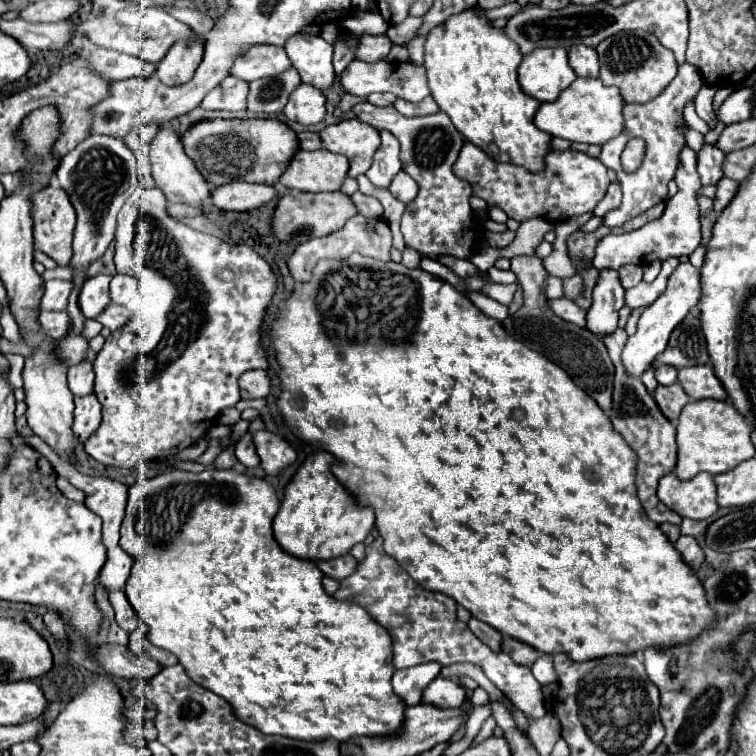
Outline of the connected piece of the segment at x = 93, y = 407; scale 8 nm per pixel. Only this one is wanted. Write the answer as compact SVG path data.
M96 395L74 397L74 403L76 403L76 409L74 409L74 425L72 425L72 429L74 429L76 439L84 443L96 431L96 427L102 421L100 403L98 403Z

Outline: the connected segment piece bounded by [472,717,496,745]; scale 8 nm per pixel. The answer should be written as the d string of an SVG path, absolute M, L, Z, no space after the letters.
M488 717L486 719L486 723L482 725L482 729L480 729L480 733L474 737L474 741L472 741L472 745L478 745L478 743L482 743L484 739L488 739L490 735L492 735L492 731L494 731L494 727L496 727L496 721L494 721L494 717Z

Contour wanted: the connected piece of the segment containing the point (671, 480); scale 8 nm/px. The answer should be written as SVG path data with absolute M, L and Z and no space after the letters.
M674 473L658 481L660 501L688 519L710 519L718 511L716 485L710 473L698 473L688 481L680 481Z

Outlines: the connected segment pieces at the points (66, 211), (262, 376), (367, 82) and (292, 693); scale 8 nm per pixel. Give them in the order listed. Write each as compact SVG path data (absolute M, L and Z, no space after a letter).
M50 185L34 195L34 205L32 205L32 217L34 217L34 247L52 257L58 265L66 265L72 257L72 231L76 223L76 213L74 207L62 187Z
M262 369L244 371L244 375L240 375L238 385L240 385L242 399L258 399L258 397L266 397L270 393L268 375Z
M354 59L346 71L338 77L340 85L346 93L356 95L356 97L368 97L370 93L394 93L406 101L418 103L424 97L430 95L428 83L426 83L426 71L422 65L414 65L414 63L388 63L388 61L376 61L376 63L364 63Z
M206 467L200 473L172 469L152 479L138 481L128 489L128 507L120 529L122 549L134 557L130 577L124 585L124 593L128 601L142 617L142 621L148 625L150 641L156 647L174 653L194 683L224 697L228 703L232 703L234 713L240 721L258 727L266 735L284 735L302 741L322 741L328 737L336 741L348 741L354 735L384 737L396 733L404 721L406 707L392 693L392 685L390 685L394 667L392 667L392 639L388 631L384 631L378 623L374 623L374 619L360 605L338 601L332 595L328 595L322 587L324 575L320 573L316 563L292 557L280 549L280 545L272 537L272 519L276 517L278 509L280 509L280 499L276 495L276 489L268 481L236 473L234 469L220 471L214 467Z

